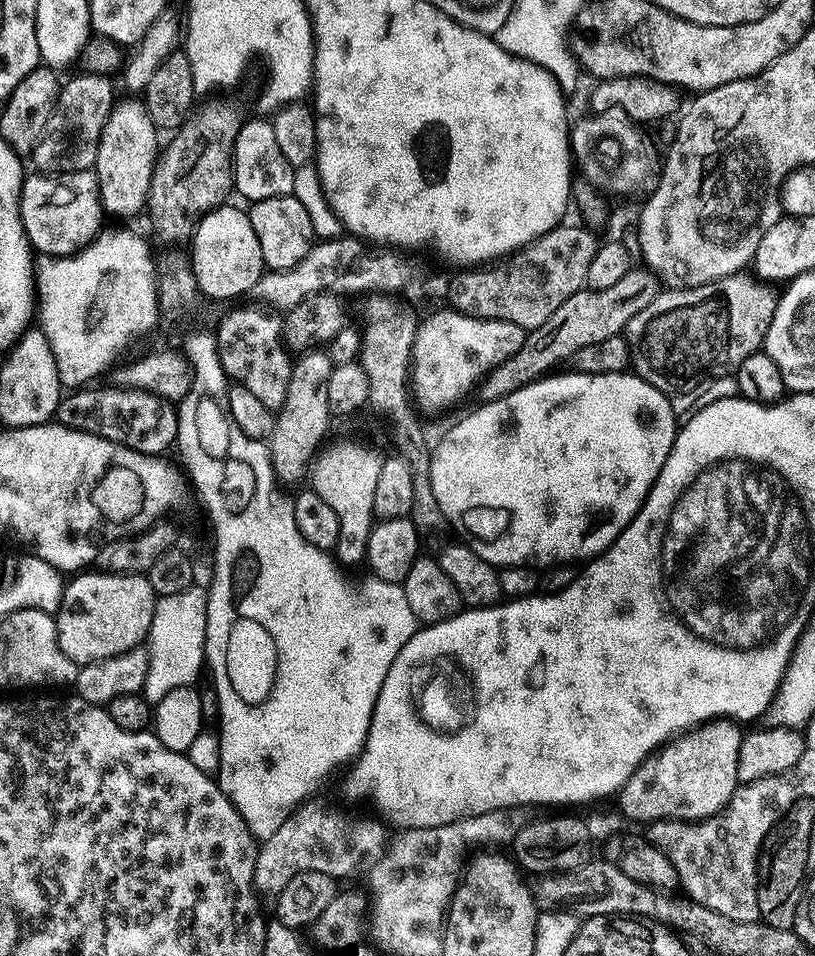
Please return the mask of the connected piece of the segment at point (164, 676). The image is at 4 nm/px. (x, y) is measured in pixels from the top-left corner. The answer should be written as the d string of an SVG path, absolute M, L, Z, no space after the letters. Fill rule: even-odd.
M193 586L182 594L170 594L157 599L152 625L146 637L148 649L148 673L142 695L155 706L166 694L178 687L195 685L200 667L205 667L204 643L208 625L208 593L202 587Z

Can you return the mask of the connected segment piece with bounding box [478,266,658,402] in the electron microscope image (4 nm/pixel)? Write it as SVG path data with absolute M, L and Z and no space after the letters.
M634 266L629 272L622 274L621 280L614 282L614 286L606 286L606 290L575 292L570 298L566 298L566 302L562 302L562 306L558 306L558 310L554 310L554 314L550 314L550 318L546 318L546 322L542 322L540 328L533 328L525 335L522 346L513 356L506 358L506 362L488 373L479 385L479 399L484 402L501 400L547 373L551 364L570 358L582 346L601 344L612 336L620 336L623 328L633 323L631 311L635 309L636 302L651 299L657 288L658 276L652 268Z

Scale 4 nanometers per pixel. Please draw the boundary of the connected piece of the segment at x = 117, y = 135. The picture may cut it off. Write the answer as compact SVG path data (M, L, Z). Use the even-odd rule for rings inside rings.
M117 99L104 123L102 138L98 142L98 154L94 171L100 184L100 201L105 213L111 216L136 216L145 211L148 188L151 185L152 167L156 164L158 129L150 118L143 99Z

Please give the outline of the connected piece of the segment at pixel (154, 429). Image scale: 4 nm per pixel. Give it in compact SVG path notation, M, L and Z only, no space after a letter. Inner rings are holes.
M111 386L112 388L92 388L72 390L61 399L56 409L55 419L66 428L78 428L101 436L117 446L123 446L136 454L157 454L172 448L177 443L179 418L177 405L168 398L149 398L147 388L131 386Z

